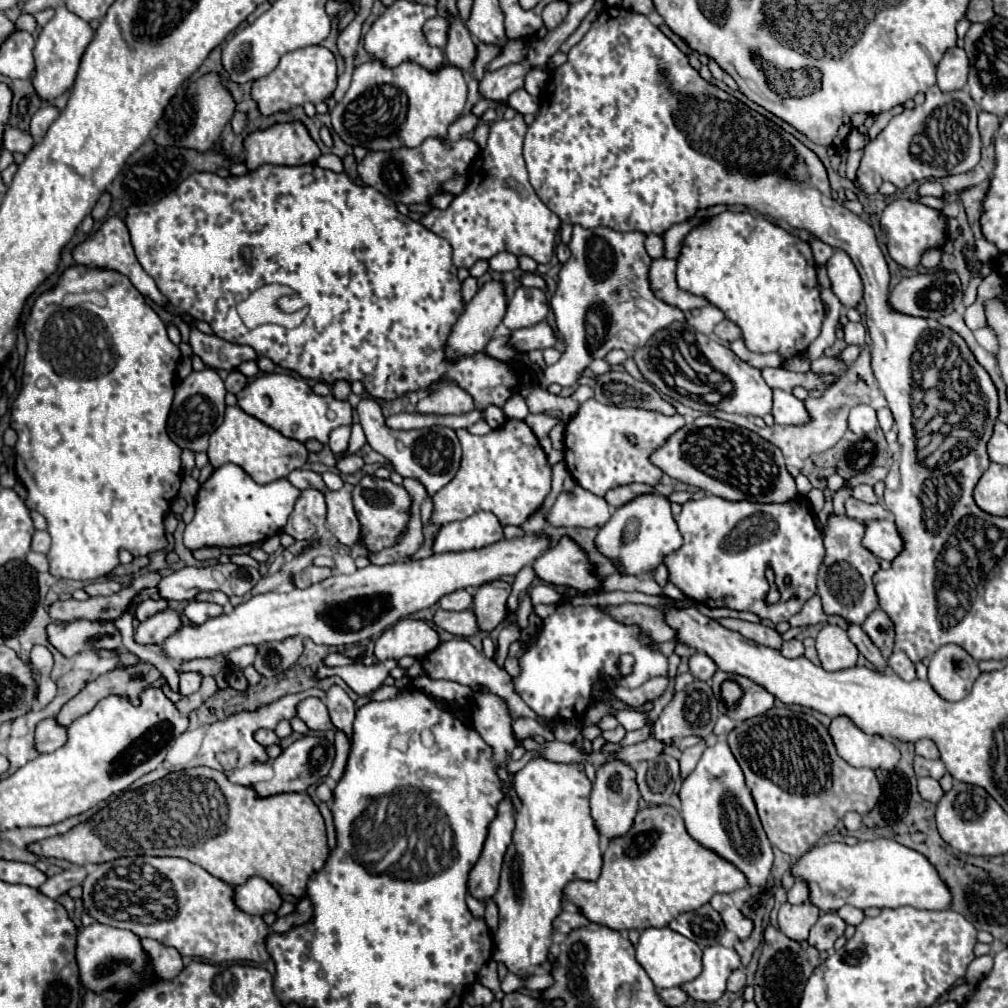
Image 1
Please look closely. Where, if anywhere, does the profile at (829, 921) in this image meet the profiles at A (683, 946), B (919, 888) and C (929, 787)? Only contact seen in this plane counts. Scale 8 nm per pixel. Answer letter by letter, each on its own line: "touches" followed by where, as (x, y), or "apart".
A: apart
B: touches (828, 911)
C: apart

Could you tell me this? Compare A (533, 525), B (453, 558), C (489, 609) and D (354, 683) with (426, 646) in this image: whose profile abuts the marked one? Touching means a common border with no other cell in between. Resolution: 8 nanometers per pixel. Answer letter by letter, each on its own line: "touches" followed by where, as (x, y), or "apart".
A: apart
B: touches (391, 625)
C: apart
D: touches (386, 659)

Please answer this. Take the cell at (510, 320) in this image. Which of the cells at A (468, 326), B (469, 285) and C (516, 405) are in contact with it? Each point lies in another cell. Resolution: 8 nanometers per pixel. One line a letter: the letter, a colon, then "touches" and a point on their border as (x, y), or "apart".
A: touches (504, 312)
B: apart
C: apart

